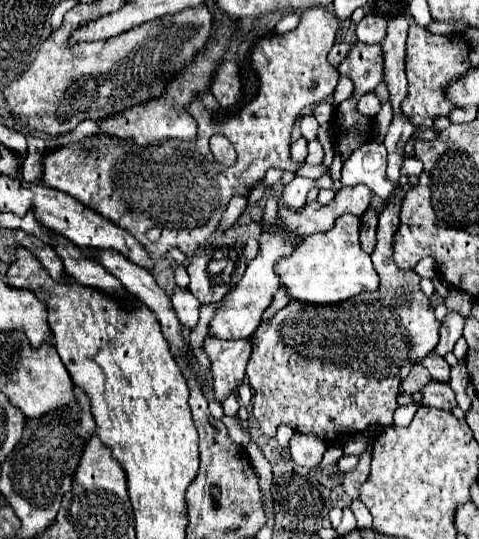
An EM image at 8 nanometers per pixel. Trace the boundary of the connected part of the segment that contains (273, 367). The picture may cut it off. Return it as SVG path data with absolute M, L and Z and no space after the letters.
M395 16L389 20L387 38L381 42L385 54L385 82L389 86L389 100L393 104L395 116L387 130L383 144L389 152L387 174L397 184L397 194L387 200L383 214L379 216L377 228L377 248L373 252L375 268L379 270L381 286L379 292L367 292L353 300L345 300L337 306L307 306L289 302L283 310L279 310L269 322L263 322L253 334L253 354L247 364L247 376L253 388L253 414L261 426L261 432L267 436L275 436L279 424L291 426L295 432L313 434L323 442L335 442L341 436L351 436L353 432L363 432L369 426L389 426L393 424L393 412L397 410L397 394L399 382L409 374L411 366L423 360L429 352L439 344L439 328L429 298L419 290L419 276L411 272L403 272L395 268L391 260L393 236L399 228L399 208L403 202L403 188L399 186L401 164L403 164L403 144L411 138L415 128L399 116L399 104L403 96L407 96L407 80L405 80L405 40L407 40L409 22L405 16Z

